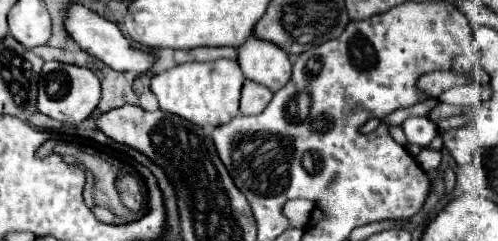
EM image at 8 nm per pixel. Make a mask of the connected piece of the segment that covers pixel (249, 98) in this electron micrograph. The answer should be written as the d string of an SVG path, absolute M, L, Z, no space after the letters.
M245 80L241 90L241 114L259 114L269 104L273 94L263 88L261 84L253 84L251 80Z

